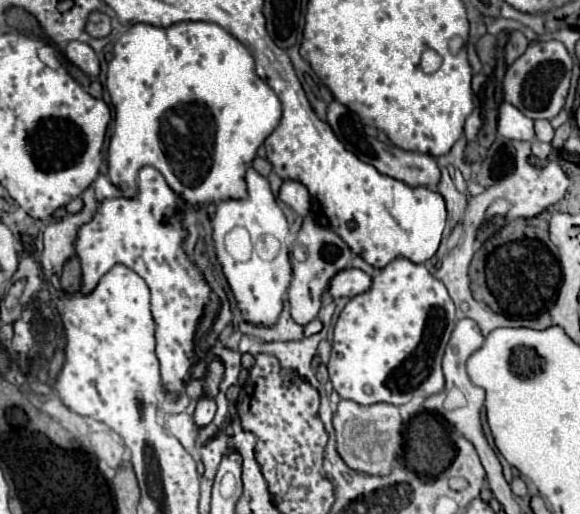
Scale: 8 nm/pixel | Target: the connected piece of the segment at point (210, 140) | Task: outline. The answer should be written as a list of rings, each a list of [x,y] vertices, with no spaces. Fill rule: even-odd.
[[[179,22],[167,28],[133,24],[113,46],[113,60],[107,68],[107,92],[115,106],[107,160],[109,180],[117,188],[135,190],[137,172],[149,164],[195,208],[247,196],[245,170],[251,166],[257,148],[281,120],[281,102],[271,86],[255,74],[251,52],[213,22]]]

